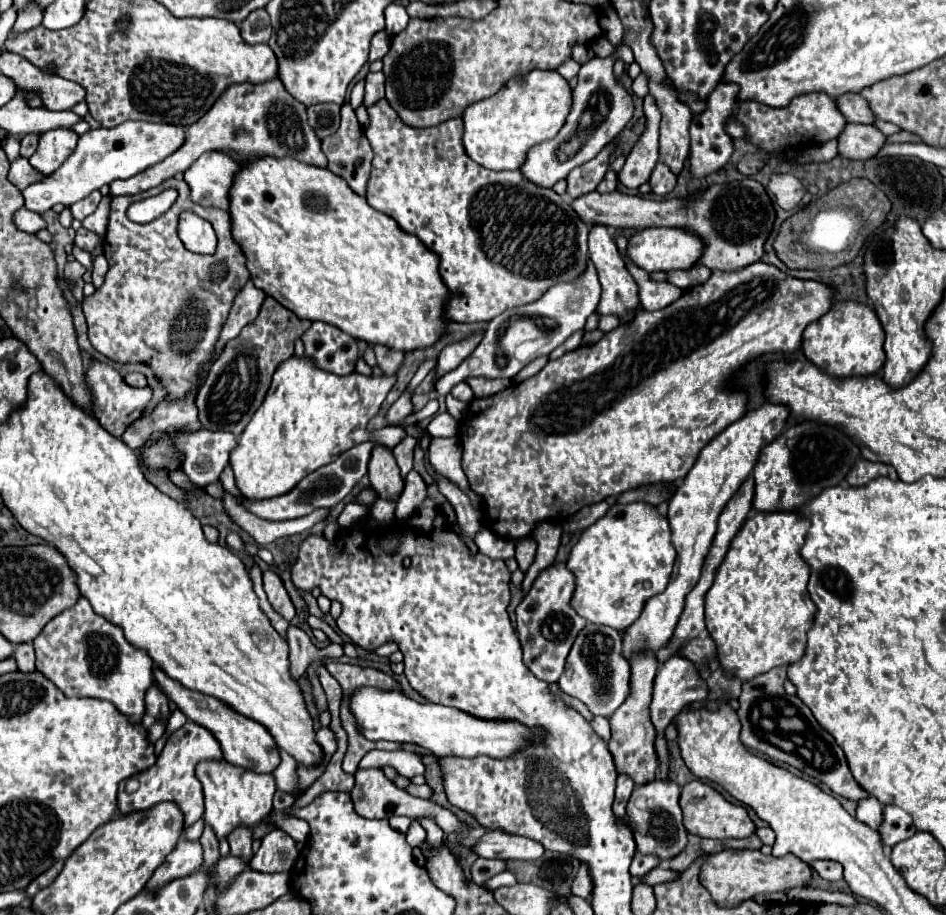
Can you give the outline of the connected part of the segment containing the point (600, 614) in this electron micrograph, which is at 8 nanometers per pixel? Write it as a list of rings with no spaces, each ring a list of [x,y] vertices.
[[[646,502],[614,504],[598,522],[582,532],[580,540],[574,544],[568,556],[568,568],[576,574],[576,592],[572,604],[576,612],[588,622],[626,630],[640,616],[646,600],[666,588],[674,560],[676,550],[670,542],[670,522],[664,514],[658,512],[658,506]]]

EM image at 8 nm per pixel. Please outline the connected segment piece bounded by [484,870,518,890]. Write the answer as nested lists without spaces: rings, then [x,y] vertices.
[[[506,870],[506,872],[500,872],[500,874],[496,874],[494,878],[490,878],[490,882],[488,882],[488,884],[484,884],[484,888],[494,890],[494,888],[500,888],[500,886],[516,886],[516,884],[518,884],[516,874]]]

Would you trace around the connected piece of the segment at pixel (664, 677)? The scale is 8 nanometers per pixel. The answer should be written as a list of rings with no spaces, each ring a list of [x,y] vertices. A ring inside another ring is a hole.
[[[680,654],[670,656],[660,666],[660,670],[656,672],[656,678],[654,678],[654,698],[652,698],[652,704],[650,704],[650,716],[652,716],[652,724],[654,724],[656,732],[658,732],[656,752],[658,752],[658,758],[660,758],[660,778],[662,780],[670,780],[670,750],[668,750],[668,740],[664,736],[666,726],[670,724],[670,720],[676,714],[680,714],[680,710],[686,704],[698,702],[698,700],[706,700],[708,696],[710,696],[710,690],[706,688],[706,680],[702,678],[702,674],[694,666],[694,662],[690,662],[686,656],[680,656]]]

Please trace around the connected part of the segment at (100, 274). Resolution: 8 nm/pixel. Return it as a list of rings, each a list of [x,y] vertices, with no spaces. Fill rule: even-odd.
[[[100,254],[100,256],[94,258],[94,268],[92,268],[92,284],[94,284],[96,288],[102,286],[106,272],[108,272],[108,262],[106,262],[104,254]]]

